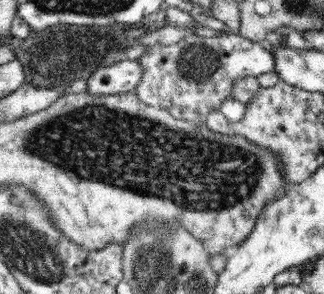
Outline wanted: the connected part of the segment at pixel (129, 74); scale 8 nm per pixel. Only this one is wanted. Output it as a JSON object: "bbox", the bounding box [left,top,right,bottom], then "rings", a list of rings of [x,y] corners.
{"bbox":[85,59,141,95],"rings":[[[120,59],[94,71],[88,78],[85,91],[90,95],[114,95],[134,91],[141,80],[141,65],[137,59]]]}

